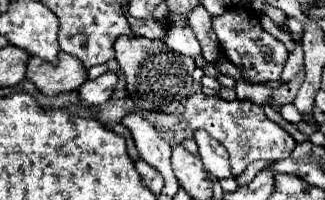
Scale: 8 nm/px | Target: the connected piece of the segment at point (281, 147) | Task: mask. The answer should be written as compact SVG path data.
M196 93L186 101L184 119L190 129L206 129L210 137L214 137L226 147L230 161L234 163L232 167L234 177L238 177L252 161L258 161L258 159L280 161L288 157L288 153L292 153L292 149L296 147L296 141L292 139L292 135L288 135L282 127L272 123L264 115L264 109L248 99L224 101L224 99L204 95L204 93Z

